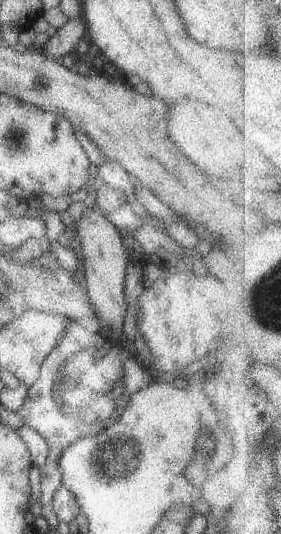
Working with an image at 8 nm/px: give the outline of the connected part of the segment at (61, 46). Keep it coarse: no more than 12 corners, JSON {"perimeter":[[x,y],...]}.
{"perimeter":[[81,17],[69,18],[44,43],[54,60],[74,54],[83,33]]}

